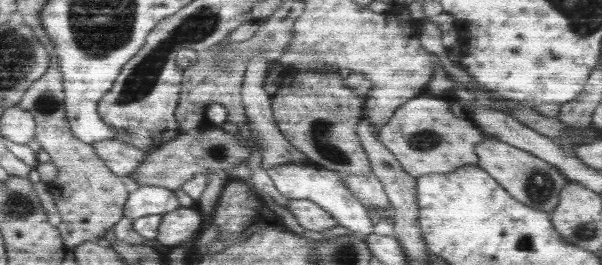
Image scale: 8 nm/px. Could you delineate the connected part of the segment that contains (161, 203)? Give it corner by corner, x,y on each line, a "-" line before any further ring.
144,185
132,187
124,205
124,216
130,220
146,215
163,215
180,207
173,190

